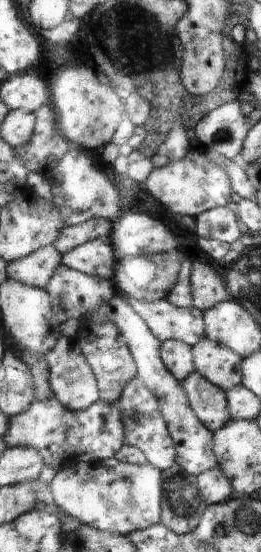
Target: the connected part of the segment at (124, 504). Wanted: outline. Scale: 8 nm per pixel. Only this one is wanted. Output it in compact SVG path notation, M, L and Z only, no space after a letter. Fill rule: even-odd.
M118 458L106 462L82 462L78 466L62 469L51 484L56 500L60 500L59 504L66 514L88 526L130 536L136 530L162 522L166 480L152 464L134 466L124 464Z

